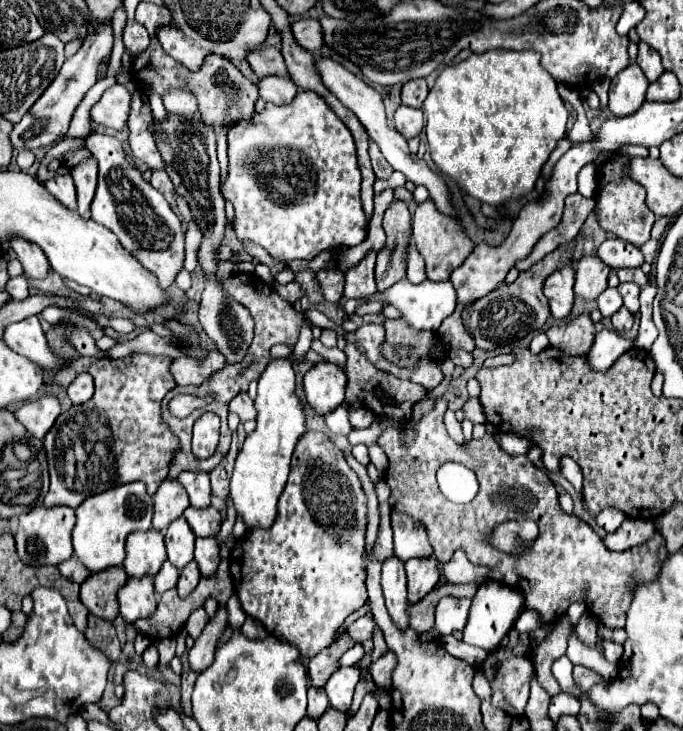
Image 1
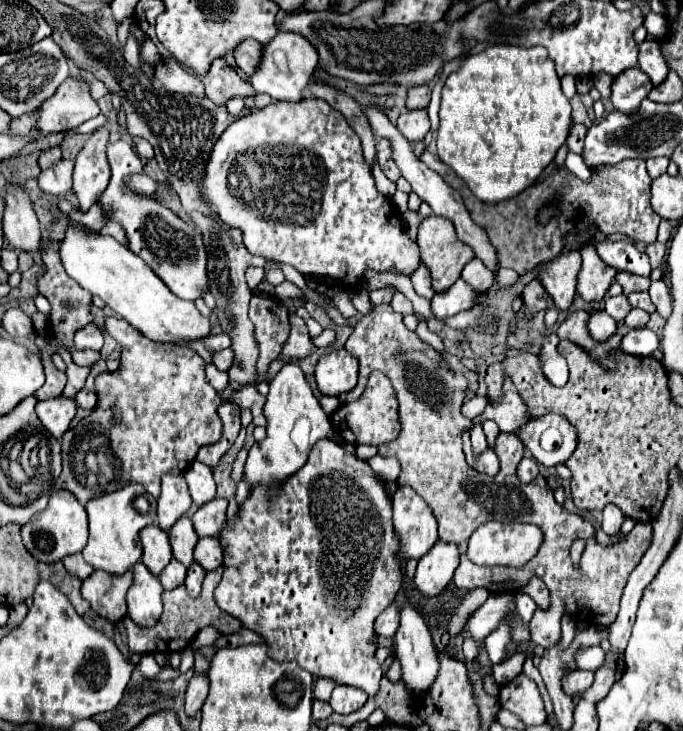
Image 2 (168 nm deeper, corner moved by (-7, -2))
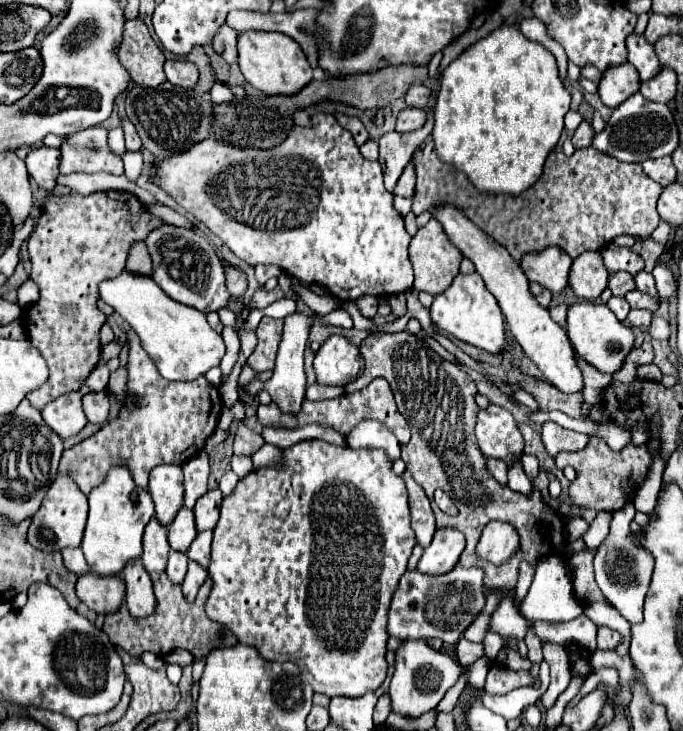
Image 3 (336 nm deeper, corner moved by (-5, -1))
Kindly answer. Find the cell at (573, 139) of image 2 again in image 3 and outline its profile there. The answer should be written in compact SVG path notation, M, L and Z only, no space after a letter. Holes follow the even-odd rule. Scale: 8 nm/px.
M583 120L581 124L579 124L579 128L575 130L575 134L573 134L573 146L575 148L585 148L585 146L589 146L591 144L591 136L593 136L593 128L591 128L591 124L587 122L587 120Z

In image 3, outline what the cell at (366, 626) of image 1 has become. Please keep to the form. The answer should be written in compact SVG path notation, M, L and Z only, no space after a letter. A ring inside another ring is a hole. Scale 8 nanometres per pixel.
M459 564L449 574L443 576L425 576L419 574L417 570L405 572L399 580L399 586L389 606L389 614L387 614L389 636L397 636L401 640L441 638L445 644L457 644L465 628L483 610L485 588L481 582L483 582L481 568L463 568Z

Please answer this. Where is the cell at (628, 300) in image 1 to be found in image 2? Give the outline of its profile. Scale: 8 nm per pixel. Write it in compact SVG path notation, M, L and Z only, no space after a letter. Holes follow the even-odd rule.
M647 291L645 293L631 293L627 299L629 299L631 307L639 307L639 309L643 309L647 313L655 313L655 305L651 303L651 297L649 297Z

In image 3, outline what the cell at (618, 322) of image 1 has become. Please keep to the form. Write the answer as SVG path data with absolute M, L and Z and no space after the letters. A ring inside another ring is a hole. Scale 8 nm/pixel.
M631 310L629 316L627 316L627 322L631 326L641 326L641 328L647 328L649 322L651 322L651 312L649 310Z

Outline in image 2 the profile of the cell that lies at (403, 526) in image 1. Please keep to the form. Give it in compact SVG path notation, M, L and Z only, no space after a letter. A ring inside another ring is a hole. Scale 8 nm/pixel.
M397 485L397 491L393 495L393 523L401 537L401 555L405 559L421 559L439 539L437 521L431 507L407 485Z

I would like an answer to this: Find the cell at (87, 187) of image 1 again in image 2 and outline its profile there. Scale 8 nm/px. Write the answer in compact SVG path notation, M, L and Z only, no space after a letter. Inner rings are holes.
M99 127L95 133L91 133L87 143L75 157L73 191L79 199L81 211L87 211L95 203L97 193L105 191L111 179L111 169L105 155L107 141L109 141L109 129Z

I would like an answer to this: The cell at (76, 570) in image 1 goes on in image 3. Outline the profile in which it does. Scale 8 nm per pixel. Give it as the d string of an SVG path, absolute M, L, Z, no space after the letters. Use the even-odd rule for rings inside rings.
M65 548L65 550L61 550L61 554L63 554L63 564L69 572L73 572L77 576L89 572L89 564L85 562L85 556L79 548Z

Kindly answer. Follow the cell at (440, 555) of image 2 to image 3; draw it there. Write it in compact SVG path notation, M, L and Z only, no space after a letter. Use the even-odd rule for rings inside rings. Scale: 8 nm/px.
M441 528L435 532L431 546L425 548L417 564L417 570L421 574L431 574L431 576L447 574L459 562L463 548L465 548L465 538L459 530Z

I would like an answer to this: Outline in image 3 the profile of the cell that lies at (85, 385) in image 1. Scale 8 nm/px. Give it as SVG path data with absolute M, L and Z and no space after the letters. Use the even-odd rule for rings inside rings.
M89 392L83 396L83 410L91 424L105 424L109 414L107 392Z

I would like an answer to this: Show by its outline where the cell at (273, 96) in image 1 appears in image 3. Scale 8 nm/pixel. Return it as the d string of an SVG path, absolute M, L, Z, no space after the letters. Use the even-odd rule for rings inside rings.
M243 32L239 34L239 68L245 80L271 96L291 96L297 94L303 86L313 80L313 70L303 54L301 46L293 42L293 38L277 32Z

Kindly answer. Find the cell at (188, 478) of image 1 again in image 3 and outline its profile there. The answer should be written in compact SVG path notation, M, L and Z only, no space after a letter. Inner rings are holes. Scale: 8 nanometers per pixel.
M201 452L193 456L183 466L185 472L185 508L193 510L195 502L207 492L207 476L209 476L209 458Z

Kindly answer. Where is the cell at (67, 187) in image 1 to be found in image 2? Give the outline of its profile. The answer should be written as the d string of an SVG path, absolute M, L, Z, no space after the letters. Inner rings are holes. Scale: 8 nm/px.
M61 159L49 169L43 169L37 177L41 191L57 195L57 197L69 193L71 191L71 167L73 167L73 161Z

